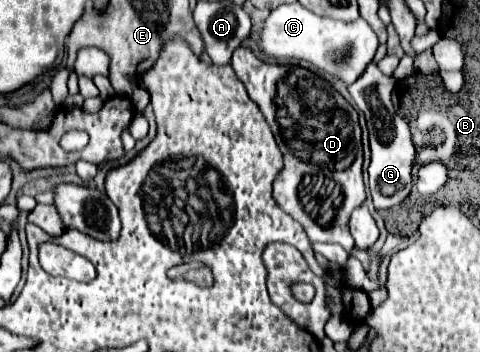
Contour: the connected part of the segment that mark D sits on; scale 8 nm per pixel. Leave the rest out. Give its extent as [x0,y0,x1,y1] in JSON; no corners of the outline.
[230,48,366,250]

